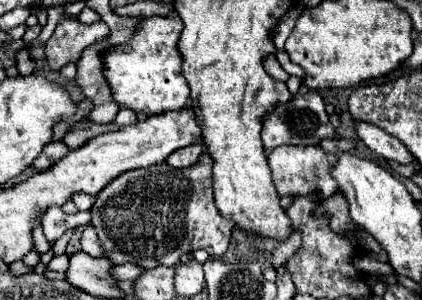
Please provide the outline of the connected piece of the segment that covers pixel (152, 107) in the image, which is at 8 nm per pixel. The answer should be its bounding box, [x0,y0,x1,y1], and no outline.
[102,16,190,116]

